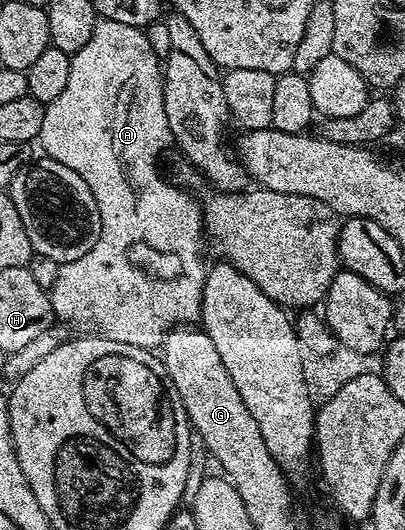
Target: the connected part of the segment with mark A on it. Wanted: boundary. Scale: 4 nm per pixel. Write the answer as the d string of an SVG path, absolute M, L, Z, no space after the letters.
M103 18L98 21L96 28L92 32L92 40L88 40L88 44L84 44L84 48L80 48L80 52L76 52L70 59L70 71L68 72L68 88L64 88L64 92L60 92L60 96L56 96L56 100L52 100L46 106L46 115L44 116L44 124L40 128L38 138L44 149L45 157L56 160L60 164L64 164L68 168L72 168L72 172L76 172L84 180L84 184L88 184L88 188L92 188L92 196L96 200L96 208L100 212L100 236L96 240L96 244L92 244L92 252L88 252L84 256L80 256L80 260L72 260L71 262L61 263L58 267L58 275L56 276L56 284L48 291L50 296L50 303L54 309L55 319L59 323L65 324L67 327L73 328L78 332L89 332L94 336L101 336L108 340L116 340L120 344L132 344L133 346L139 346L145 350L154 350L155 348L161 347L163 339L171 330L175 328L185 327L187 324L194 324L201 319L202 316L202 289L206 283L206 275L208 273L207 263L202 263L202 242L204 246L204 223L202 220L202 208L197 197L193 198L189 189L183 188L181 185L169 182L168 179L162 178L162 174L158 171L158 157L162 154L162 149L166 145L170 146L172 139L169 130L168 116L165 115L164 108L164 86L163 86L163 63L160 61L159 56L152 50L151 45L148 42L148 36L146 35L145 29L137 26L129 26L128 24L120 24L116 20L108 20Z

